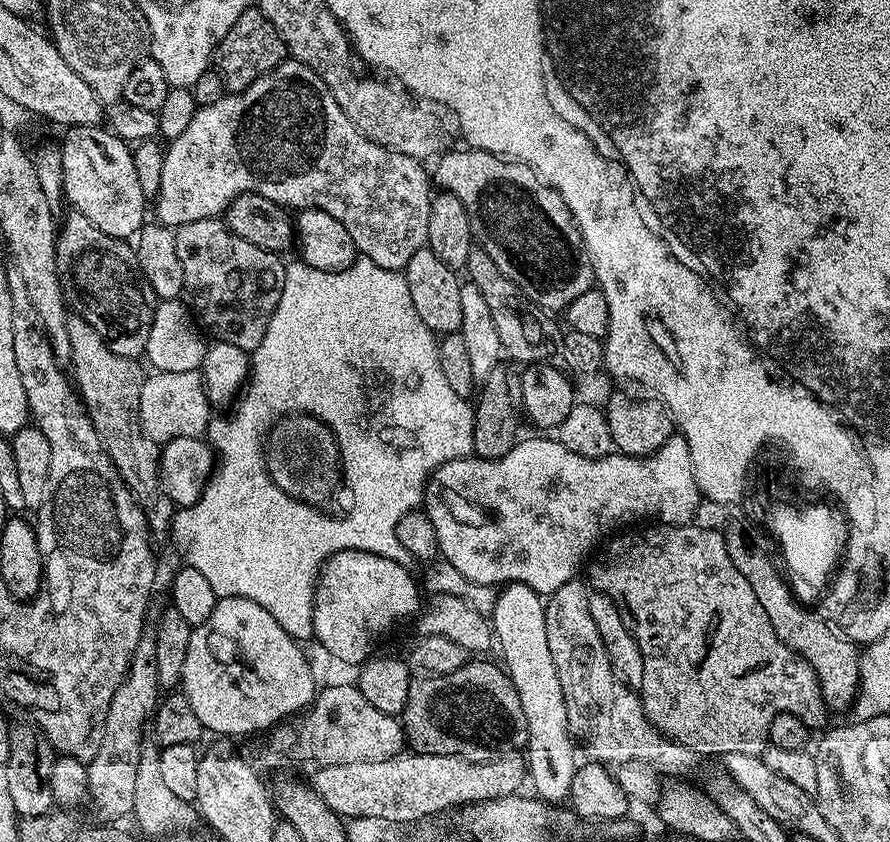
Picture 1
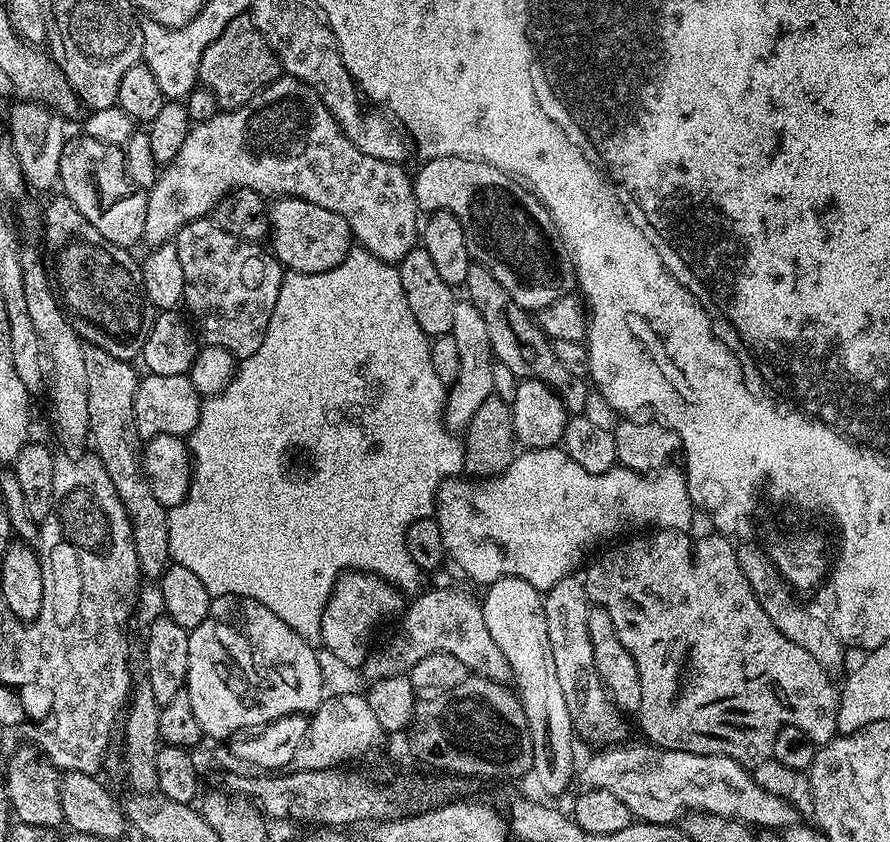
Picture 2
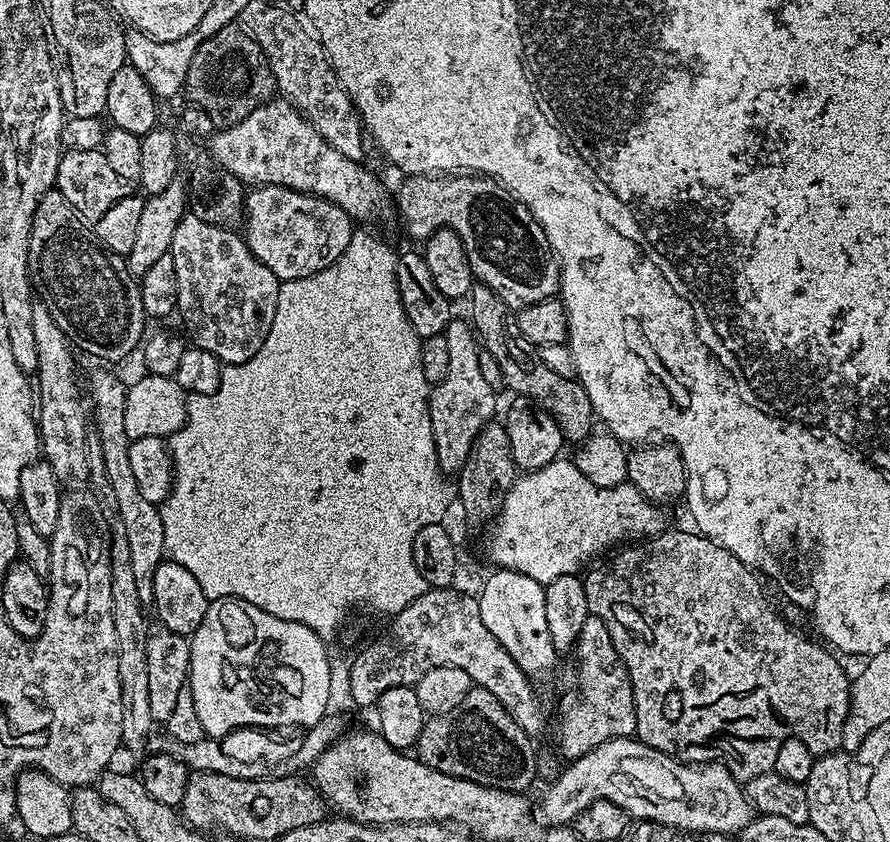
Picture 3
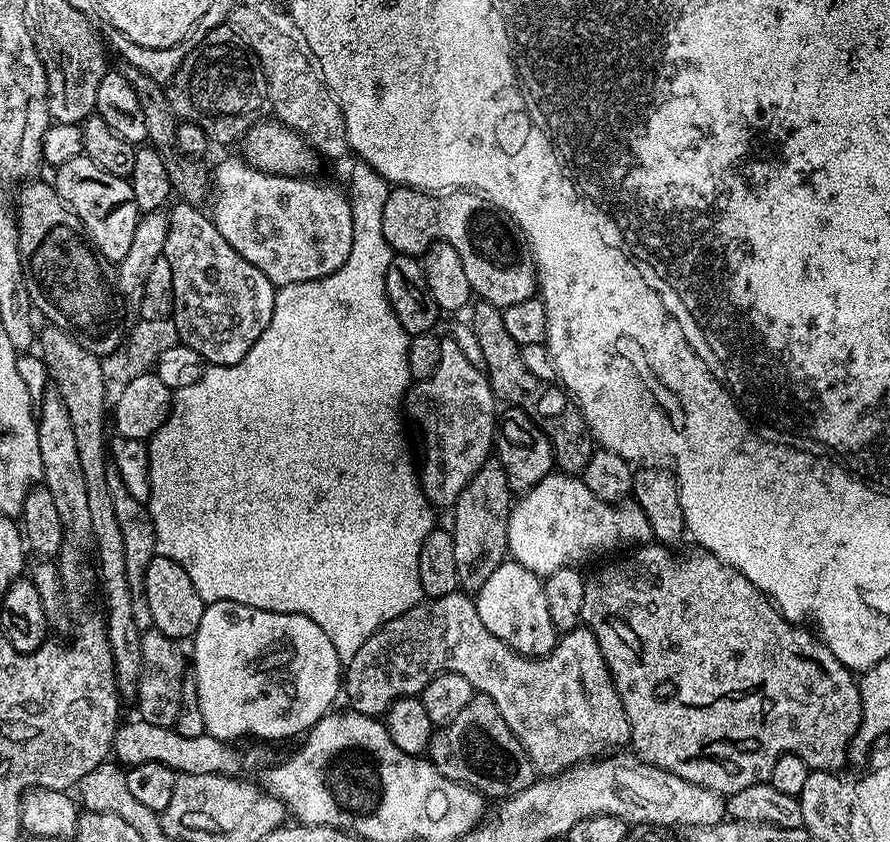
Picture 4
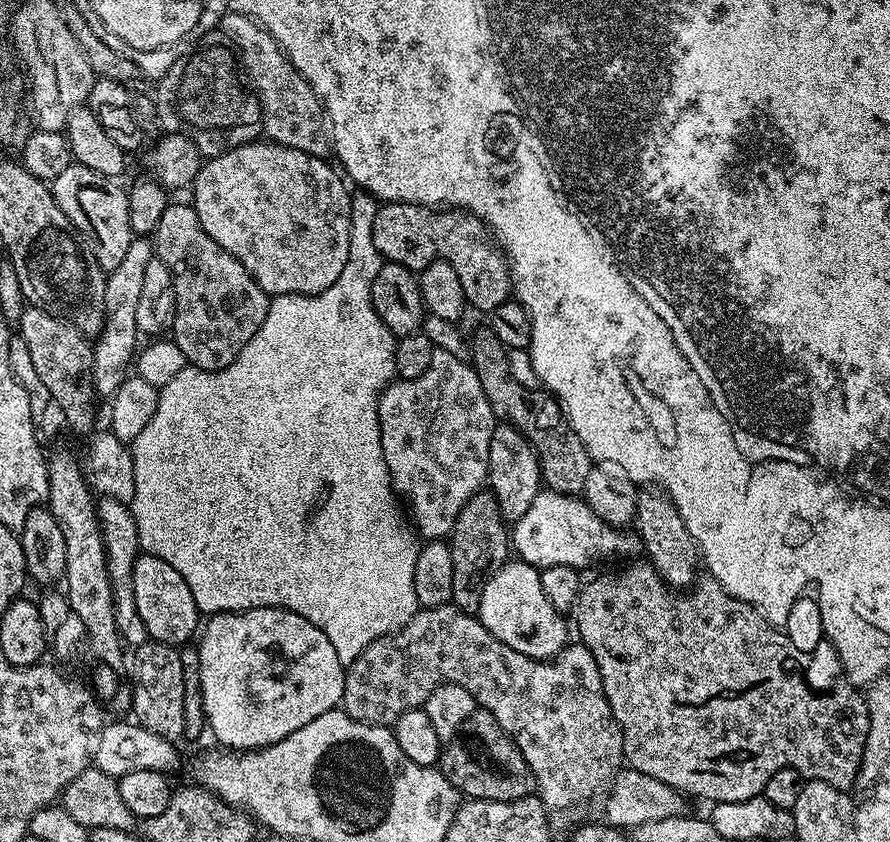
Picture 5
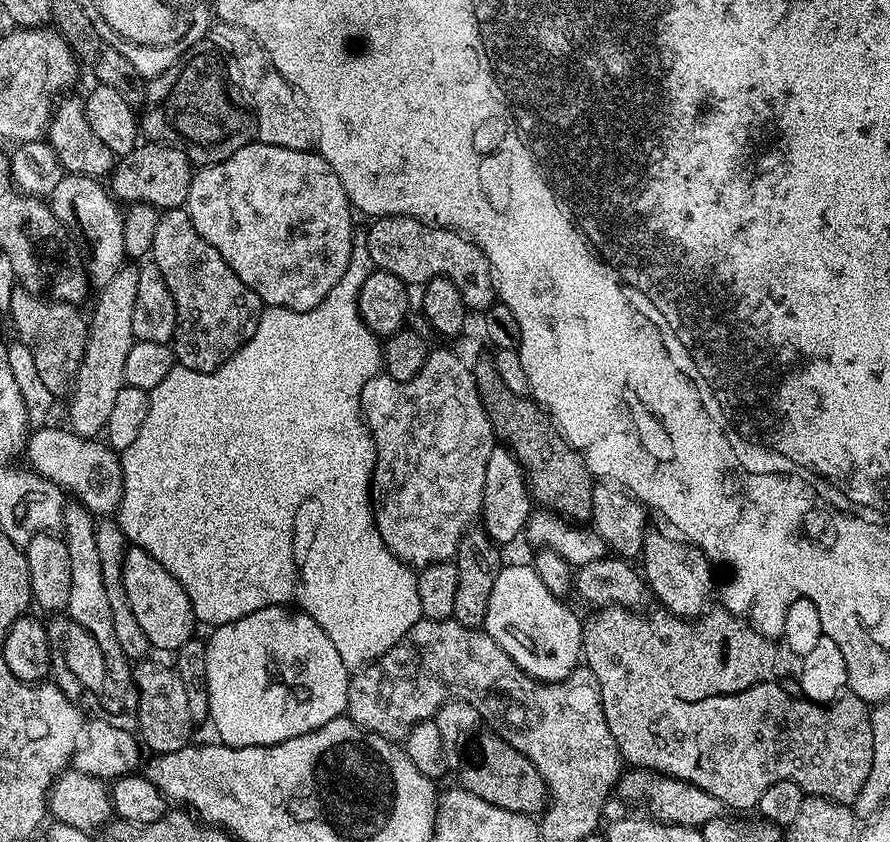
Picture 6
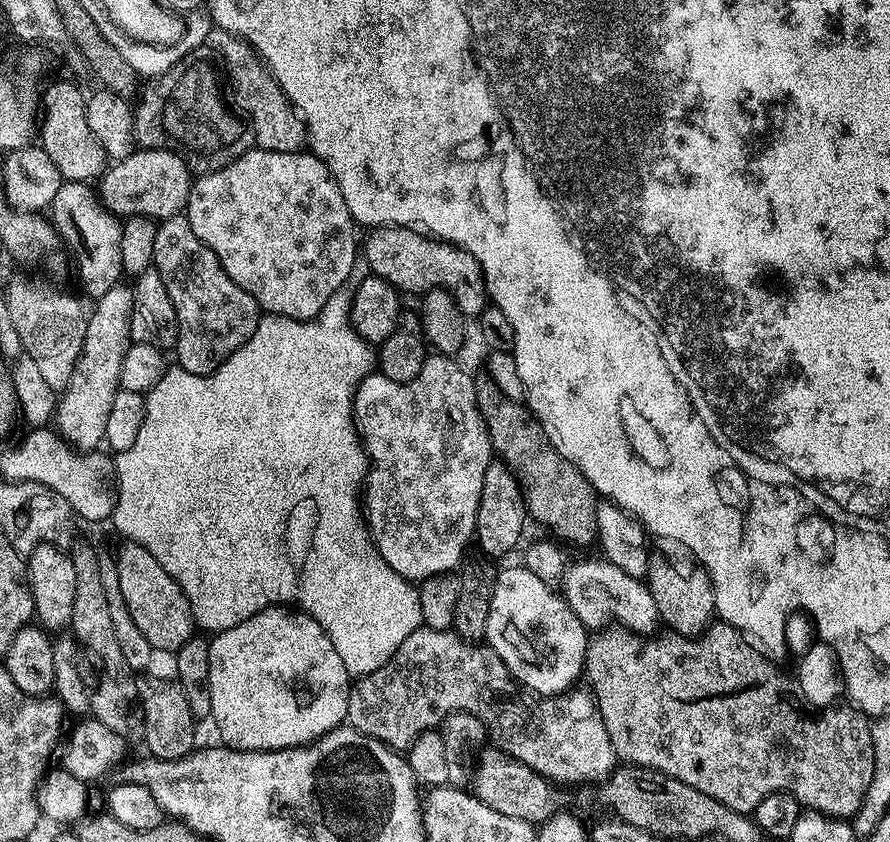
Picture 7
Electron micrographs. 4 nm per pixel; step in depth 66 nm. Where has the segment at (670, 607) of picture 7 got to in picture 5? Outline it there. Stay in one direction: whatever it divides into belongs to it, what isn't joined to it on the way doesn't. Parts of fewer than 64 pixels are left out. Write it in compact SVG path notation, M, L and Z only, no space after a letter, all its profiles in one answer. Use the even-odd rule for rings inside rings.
M644 490L637 495L634 528L644 543L647 559L669 589L688 590L697 583L696 567L701 567L702 553L696 547L696 540L690 530L686 530L682 514L678 514L667 494L660 490Z

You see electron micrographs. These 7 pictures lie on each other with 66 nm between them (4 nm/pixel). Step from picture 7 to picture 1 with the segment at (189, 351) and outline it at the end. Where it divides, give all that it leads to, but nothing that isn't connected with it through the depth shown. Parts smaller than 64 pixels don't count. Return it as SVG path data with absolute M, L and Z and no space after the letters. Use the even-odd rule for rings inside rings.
M213 218L211 220L199 220L198 222L190 222L184 224L181 228L175 229L176 241L178 242L178 259L182 261L182 270L184 271L184 290L186 293L187 303L190 305L191 311L195 315L195 319L199 321L205 329L209 328L213 332L213 337L222 342L230 342L230 346L238 346L242 351L251 353L258 346L258 342L262 342L262 338L266 334L266 326L270 326L270 318L274 314L274 310L278 306L278 298L282 298L282 286L284 285L284 266L285 261L281 259L275 252L267 252L258 246L254 246L254 242L246 242L245 239L231 232L227 228L223 219Z

